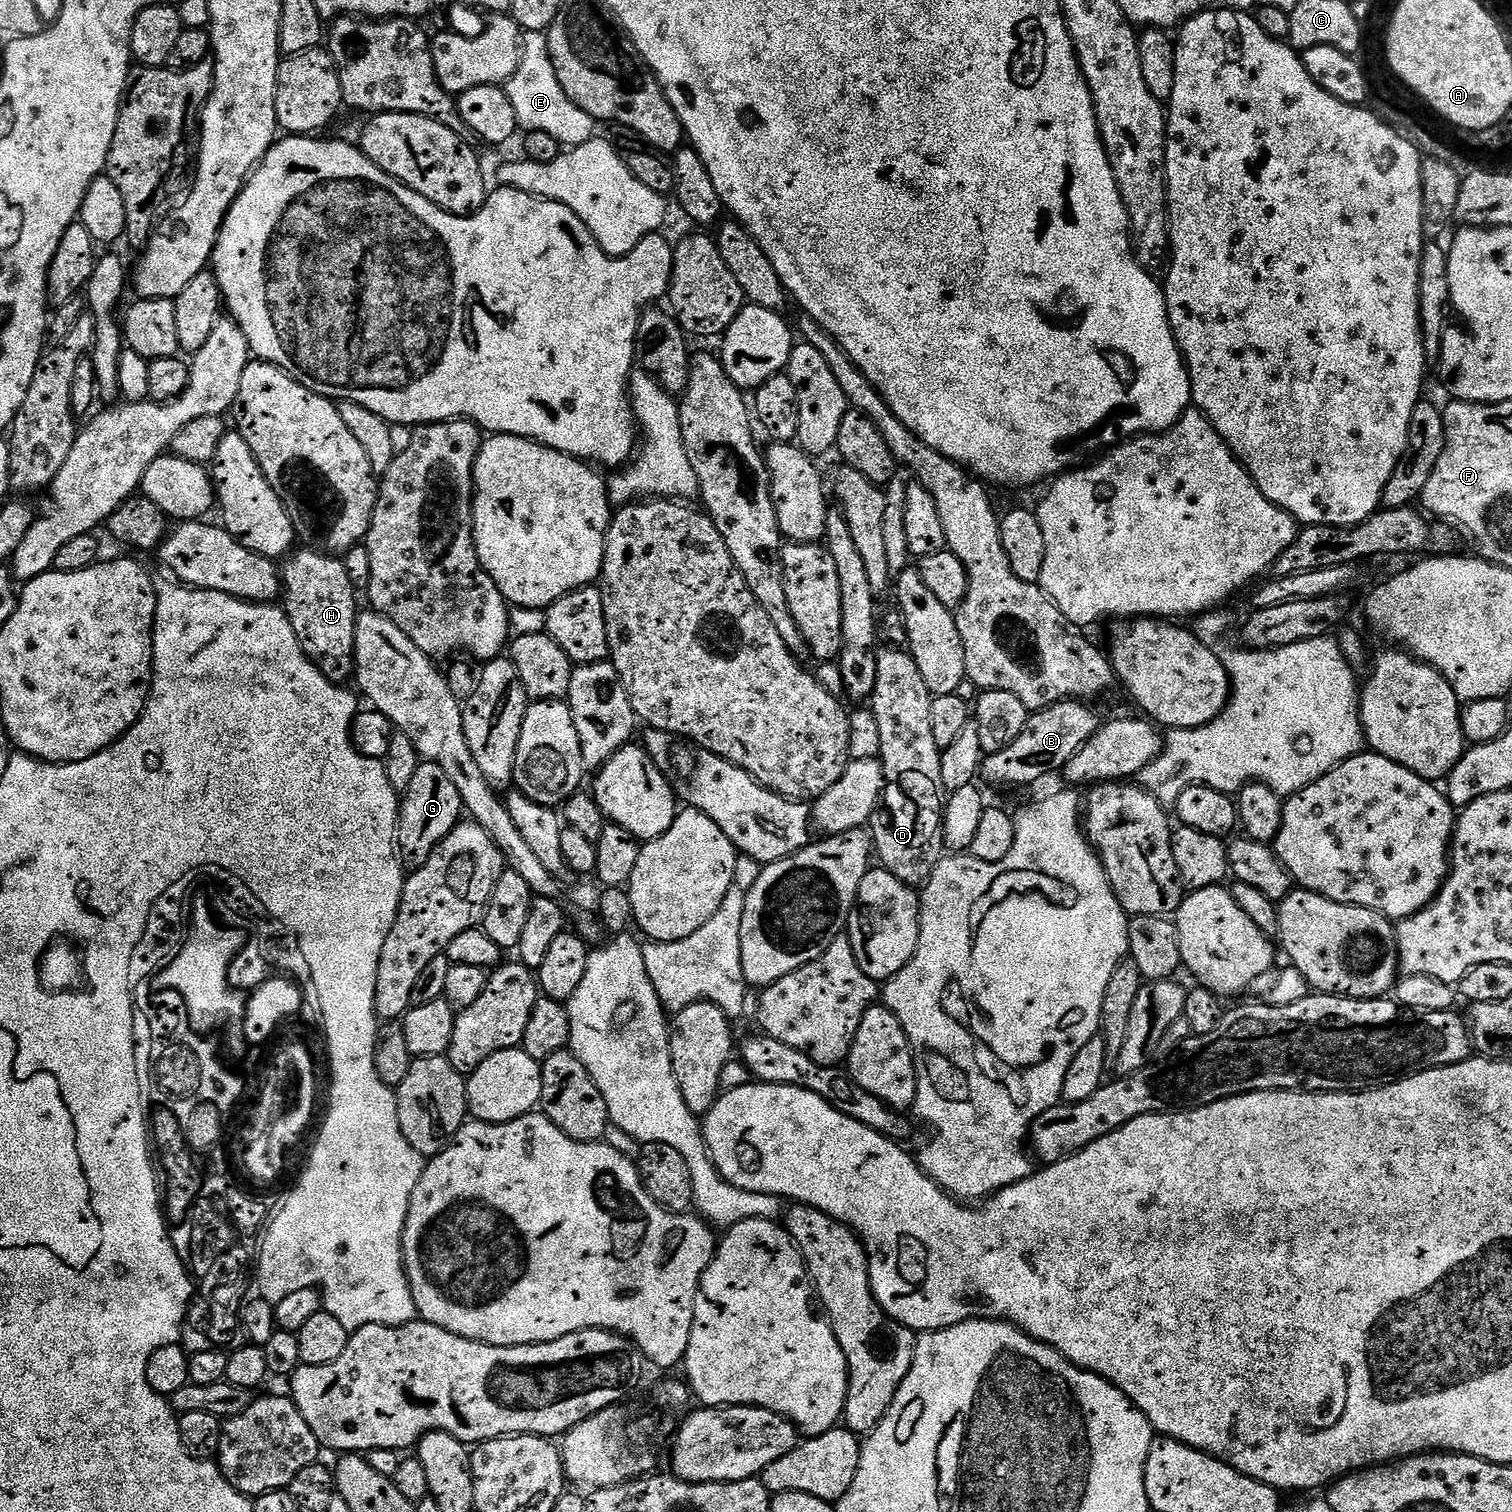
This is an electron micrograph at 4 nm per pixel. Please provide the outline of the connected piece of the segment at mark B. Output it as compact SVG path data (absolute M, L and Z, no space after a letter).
M1060 700L1048 708L1035 709L1022 726L1022 734L1006 750L985 755L983 779L992 784L1036 784L1047 772L1059 773L1100 728L1102 717L1092 707L1082 700Z

